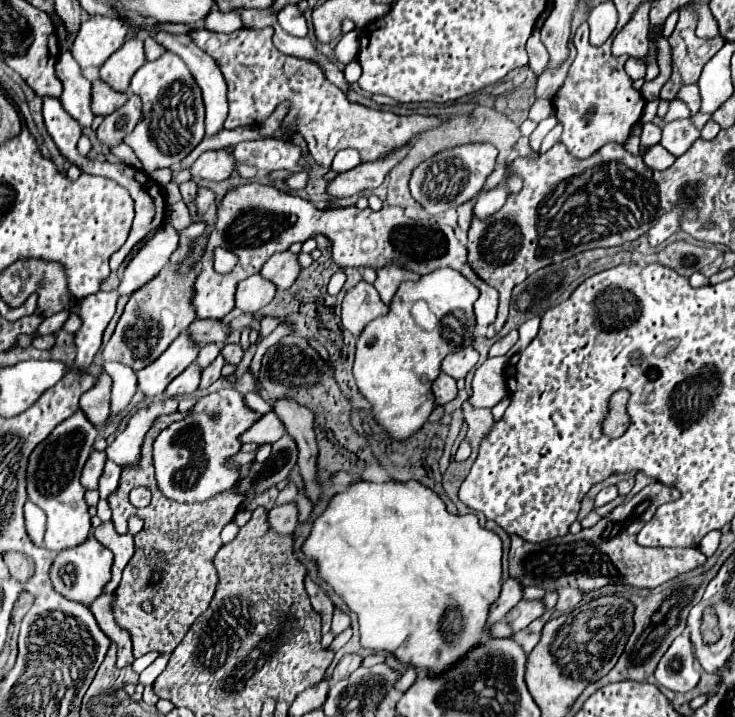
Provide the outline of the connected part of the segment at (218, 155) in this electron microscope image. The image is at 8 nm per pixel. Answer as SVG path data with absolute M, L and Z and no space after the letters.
M226 148L202 152L190 168L194 178L204 178L204 180L226 180L234 170L242 178L254 178L258 174L254 166L238 162Z

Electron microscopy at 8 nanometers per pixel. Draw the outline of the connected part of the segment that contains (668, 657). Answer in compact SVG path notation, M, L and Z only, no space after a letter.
M688 632L680 634L666 650L656 668L656 680L674 692L690 692L698 686L700 670L696 668L694 648Z

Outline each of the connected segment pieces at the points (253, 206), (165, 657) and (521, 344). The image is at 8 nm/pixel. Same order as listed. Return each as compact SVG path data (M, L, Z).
M258 182L228 190L228 194L218 204L216 226L210 232L206 250L228 248L238 256L238 264L234 266L232 274L216 274L212 270L212 258L204 254L202 272L196 280L196 294L194 294L194 308L198 318L218 318L218 320L224 318L234 308L234 292L238 280L244 280L260 272L264 262L274 252L284 252L294 242L306 242L316 234L324 234L332 242L332 258L340 268L348 268L348 266L380 268L384 264L398 264L406 270L424 276L438 268L450 266L460 274L464 274L470 282L474 282L482 292L478 304L474 306L476 322L478 322L476 334L484 332L488 324L492 324L496 318L498 290L488 286L470 270L466 262L466 248L462 248L462 244L456 240L450 226L444 226L444 230L422 226L416 220L408 218L404 214L404 208L400 206L388 206L382 208L380 212L374 212L370 208L358 210L356 206L338 208L338 212L318 210L312 202L300 196Z
M162 654L154 664L150 664L150 666L140 674L140 684L144 684L144 686L146 686L146 684L154 684L154 680L164 672L168 660L170 660L170 654Z
M534 316L528 319L518 328L518 342L508 351L508 357L512 357L514 354L526 349L526 347L536 337L539 331L540 320L540 317Z

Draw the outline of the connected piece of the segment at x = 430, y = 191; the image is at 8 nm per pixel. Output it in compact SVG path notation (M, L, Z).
M486 142L462 144L434 154L432 158L414 168L410 178L412 198L422 204L428 214L440 214L448 208L458 208L462 202L480 194L484 180L496 168L496 156L498 150Z

